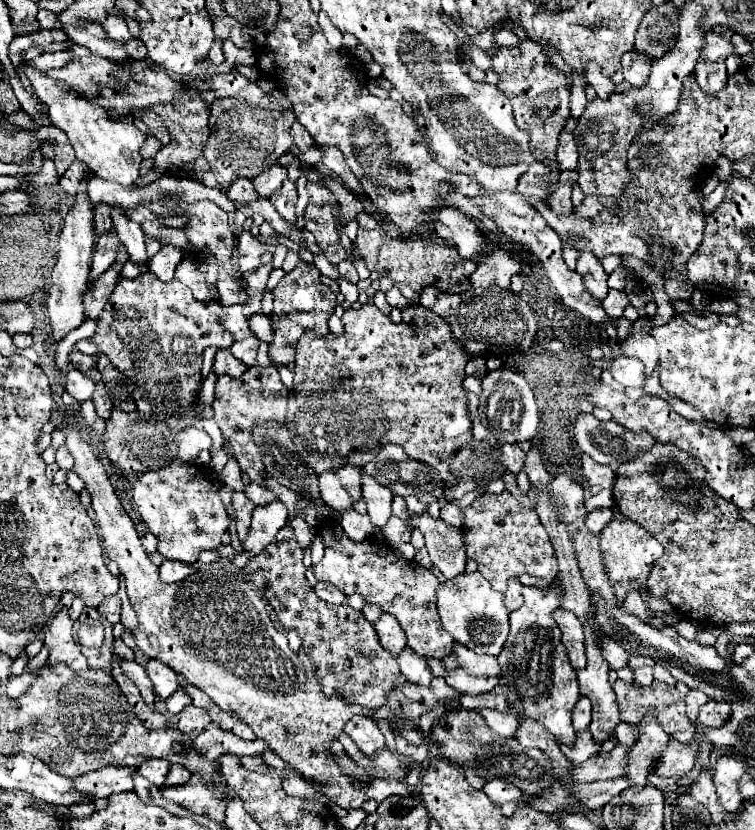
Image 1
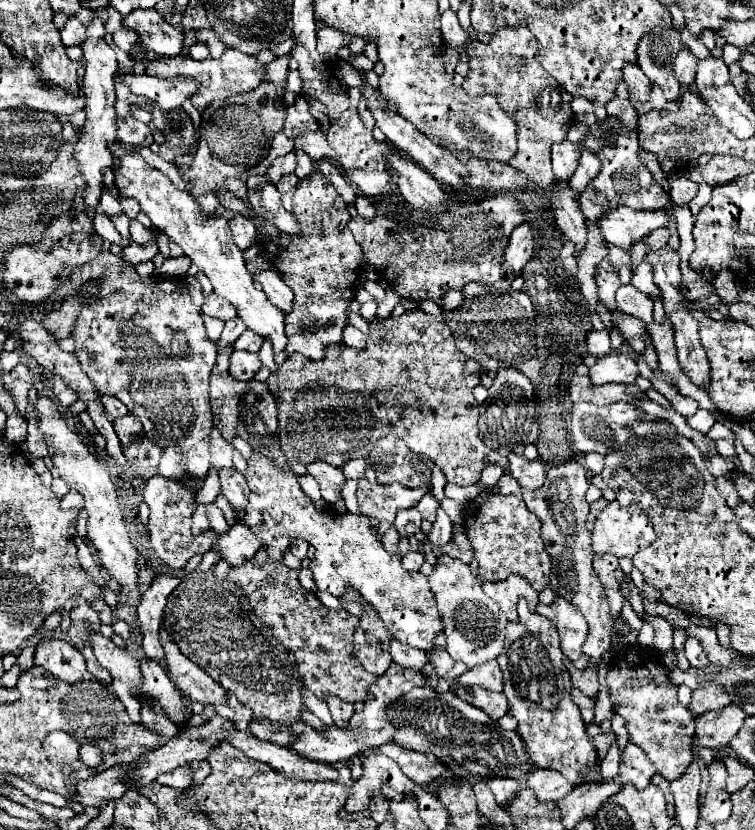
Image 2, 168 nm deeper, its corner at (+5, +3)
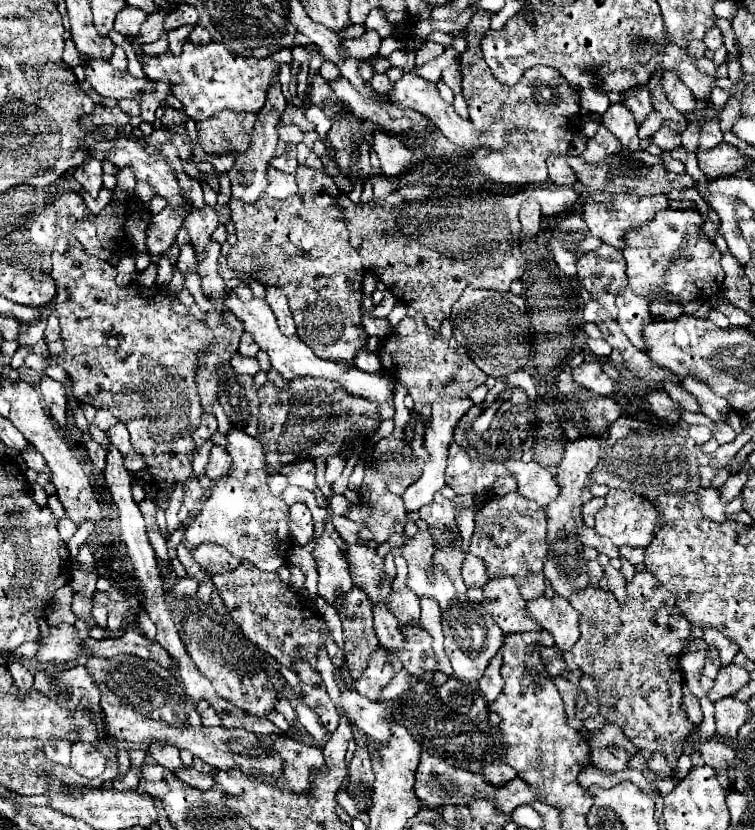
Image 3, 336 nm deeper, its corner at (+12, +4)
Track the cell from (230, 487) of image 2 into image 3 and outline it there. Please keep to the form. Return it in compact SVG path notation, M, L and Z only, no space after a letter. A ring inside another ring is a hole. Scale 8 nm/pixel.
M214 445L210 451L210 461L206 465L206 477L220 481L222 477L226 477L226 473L232 469L232 457L228 457L228 451Z

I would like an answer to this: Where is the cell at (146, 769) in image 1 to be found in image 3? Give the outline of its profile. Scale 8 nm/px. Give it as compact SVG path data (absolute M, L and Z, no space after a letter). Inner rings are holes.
M184 767L178 773L174 773L180 781L184 781L186 785L198 787L198 789L210 789L212 787L212 773L198 773L194 767Z

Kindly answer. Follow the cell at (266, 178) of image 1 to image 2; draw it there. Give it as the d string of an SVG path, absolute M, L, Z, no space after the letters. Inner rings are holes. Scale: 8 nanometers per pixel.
M289 152L287 156L281 156L281 158L277 158L277 160L271 164L271 168L267 170L267 176L269 176L271 182L277 184L281 176L285 176L285 174L293 174L293 172L295 172L295 166L297 166L295 152Z

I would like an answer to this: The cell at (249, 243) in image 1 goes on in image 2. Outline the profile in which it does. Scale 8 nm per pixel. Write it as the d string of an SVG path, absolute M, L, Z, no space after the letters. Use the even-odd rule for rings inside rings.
M265 270L255 280L259 280L263 284L263 290L265 290L265 294L267 294L272 304L275 304L283 312L291 312L293 292L291 292L289 286L285 286L281 282L281 278L279 278L279 274L275 270Z

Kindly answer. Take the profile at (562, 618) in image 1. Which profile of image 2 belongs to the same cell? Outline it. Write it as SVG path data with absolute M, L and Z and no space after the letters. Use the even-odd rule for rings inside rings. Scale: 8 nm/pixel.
M557 596L553 604L537 604L537 612L555 624L561 638L561 650L569 660L577 660L583 652L581 646L587 638L587 622L579 610L575 610L565 598Z

